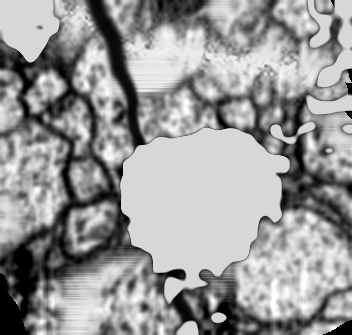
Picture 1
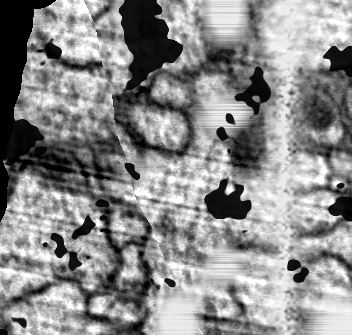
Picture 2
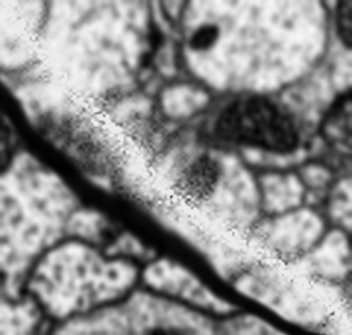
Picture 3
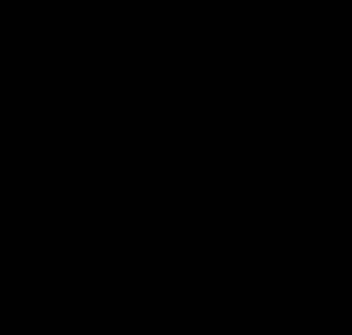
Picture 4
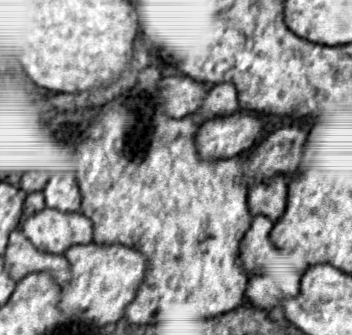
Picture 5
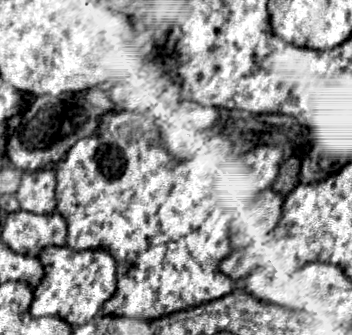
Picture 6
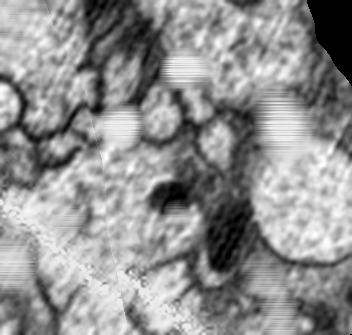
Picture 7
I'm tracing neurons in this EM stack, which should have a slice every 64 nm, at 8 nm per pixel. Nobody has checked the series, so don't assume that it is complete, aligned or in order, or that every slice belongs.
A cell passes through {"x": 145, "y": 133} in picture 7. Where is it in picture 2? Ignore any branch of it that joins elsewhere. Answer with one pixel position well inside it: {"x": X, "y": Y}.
{"x": 167, "y": 130}

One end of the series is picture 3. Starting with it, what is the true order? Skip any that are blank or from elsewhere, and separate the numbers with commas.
3, 6, 7, 2, 5, 1

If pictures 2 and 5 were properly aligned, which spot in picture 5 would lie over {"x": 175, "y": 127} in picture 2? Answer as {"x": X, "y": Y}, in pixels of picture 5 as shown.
{"x": 208, "y": 138}

